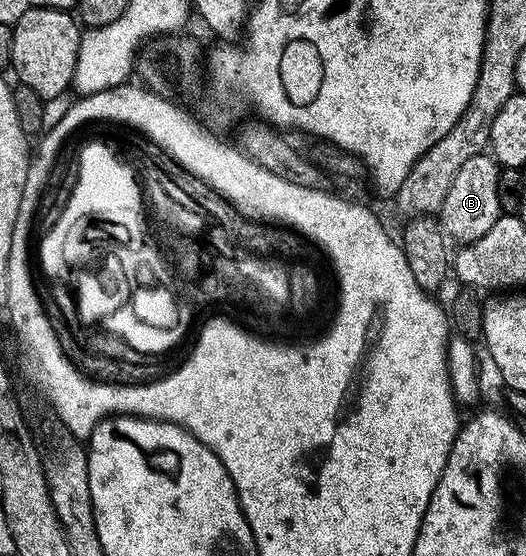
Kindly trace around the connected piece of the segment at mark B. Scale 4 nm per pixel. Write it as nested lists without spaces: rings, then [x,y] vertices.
[[[483,152],[474,155],[474,159],[466,159],[458,175],[454,175],[454,183],[450,183],[450,191],[446,191],[446,199],[438,214],[440,228],[453,242],[467,243],[482,239],[482,235],[486,235],[486,231],[490,231],[490,227],[494,227],[501,217],[498,203],[500,171],[501,166],[487,152]]]

